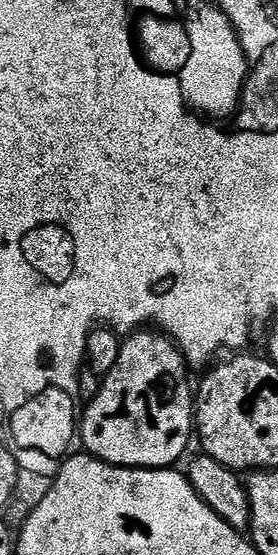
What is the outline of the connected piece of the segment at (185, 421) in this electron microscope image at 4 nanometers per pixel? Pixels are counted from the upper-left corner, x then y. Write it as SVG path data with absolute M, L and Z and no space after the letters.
M156 329L131 332L121 342L117 364L103 376L100 392L83 408L78 423L83 450L116 467L168 469L176 465L188 442L194 439L194 383L188 380L188 374L190 368L184 354L167 335Z

